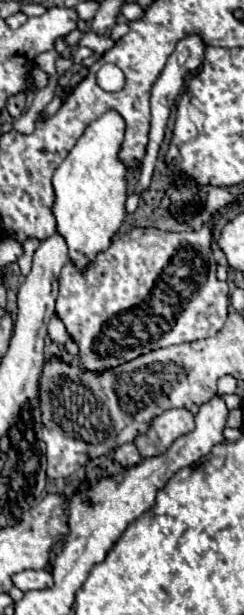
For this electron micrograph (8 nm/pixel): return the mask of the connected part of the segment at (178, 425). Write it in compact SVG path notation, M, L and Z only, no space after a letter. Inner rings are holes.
M168 409L156 419L152 419L152 425L146 433L148 441L134 441L138 447L138 453L142 457L160 455L166 451L166 447L172 445L178 437L186 435L194 429L194 415L186 409Z

